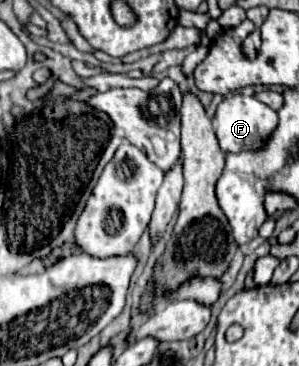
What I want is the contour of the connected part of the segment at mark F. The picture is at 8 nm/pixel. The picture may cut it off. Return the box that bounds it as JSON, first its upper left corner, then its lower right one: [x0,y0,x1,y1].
[212,94,278,152]

